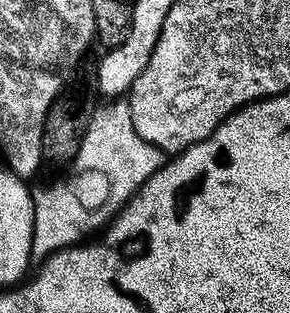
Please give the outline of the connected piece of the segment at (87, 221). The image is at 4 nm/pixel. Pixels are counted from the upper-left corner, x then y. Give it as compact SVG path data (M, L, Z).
M118 99L107 105L110 105L107 109L99 108L95 112L88 135L80 143L80 151L65 170L66 177L39 193L37 190L30 248L35 258L51 257L105 230L142 184L164 164L162 150L147 143L140 131L136 131L129 104Z

